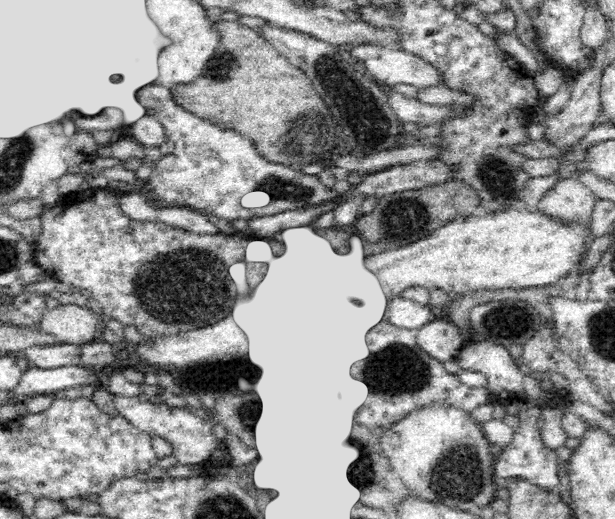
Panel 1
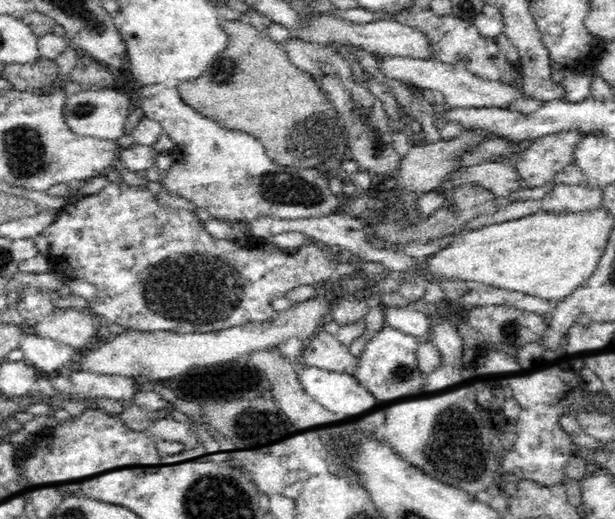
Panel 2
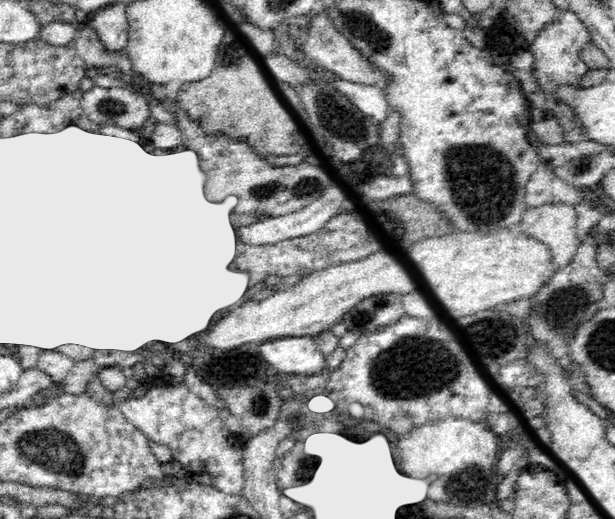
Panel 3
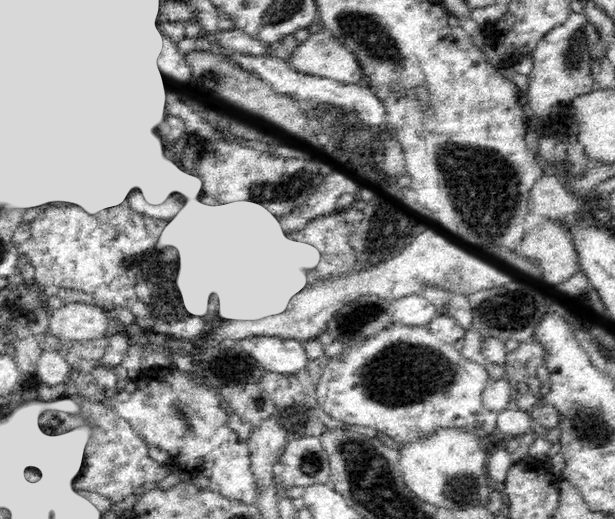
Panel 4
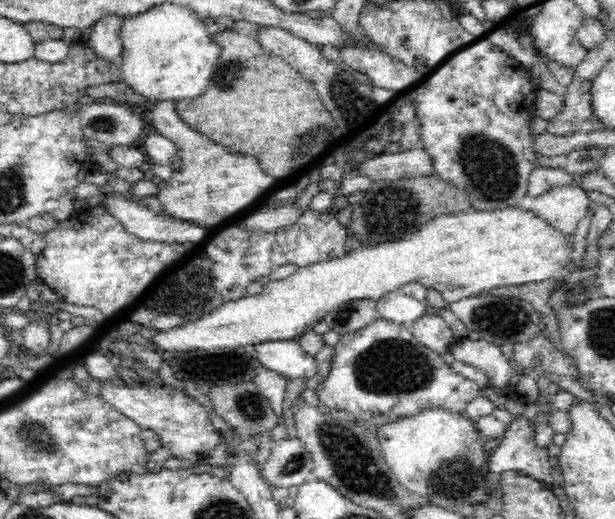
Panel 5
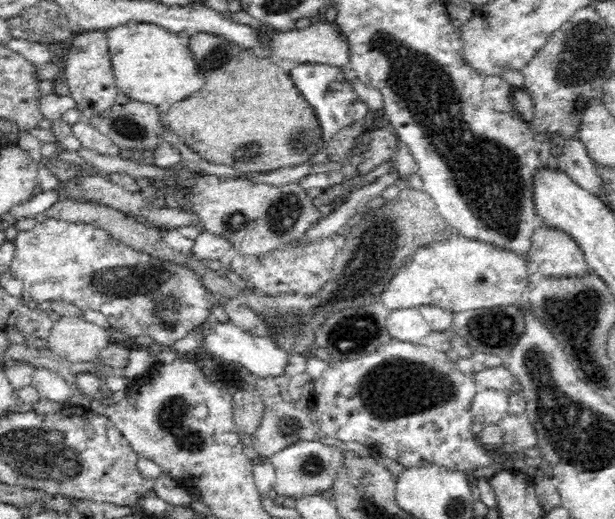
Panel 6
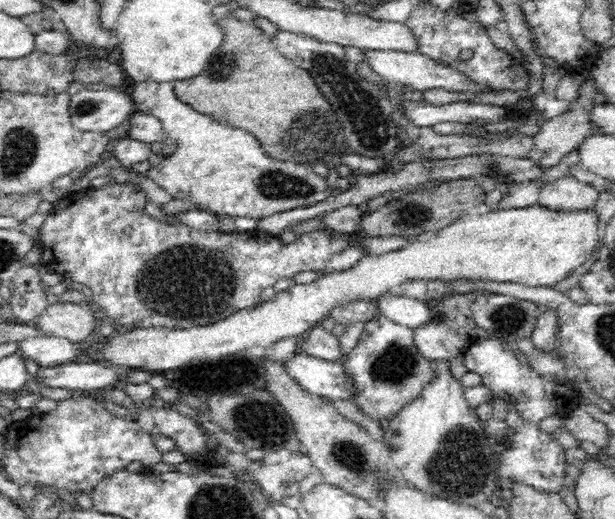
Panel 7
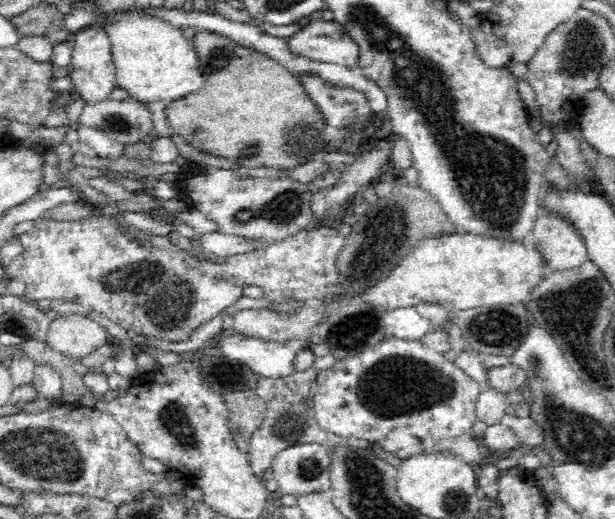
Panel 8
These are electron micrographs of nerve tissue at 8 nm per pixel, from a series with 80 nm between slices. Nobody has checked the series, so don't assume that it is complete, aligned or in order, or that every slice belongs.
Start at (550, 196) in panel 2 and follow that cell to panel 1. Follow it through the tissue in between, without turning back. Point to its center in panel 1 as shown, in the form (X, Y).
(569, 201)

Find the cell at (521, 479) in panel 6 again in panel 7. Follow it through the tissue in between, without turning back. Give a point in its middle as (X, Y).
(531, 509)

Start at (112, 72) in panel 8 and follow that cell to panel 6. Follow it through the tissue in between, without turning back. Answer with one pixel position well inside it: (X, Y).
(87, 70)

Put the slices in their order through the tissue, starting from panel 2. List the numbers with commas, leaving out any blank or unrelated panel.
2, 7, 1, 5, 3, 4, 8, 6

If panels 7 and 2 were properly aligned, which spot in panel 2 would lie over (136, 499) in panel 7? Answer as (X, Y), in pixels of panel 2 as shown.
(134, 491)

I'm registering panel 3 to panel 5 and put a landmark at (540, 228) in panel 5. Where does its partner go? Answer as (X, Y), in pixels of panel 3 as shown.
(533, 240)

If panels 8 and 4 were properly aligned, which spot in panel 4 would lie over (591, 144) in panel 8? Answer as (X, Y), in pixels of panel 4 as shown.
(584, 157)

